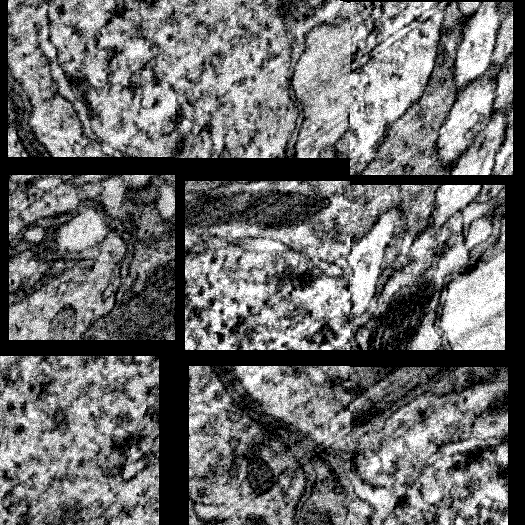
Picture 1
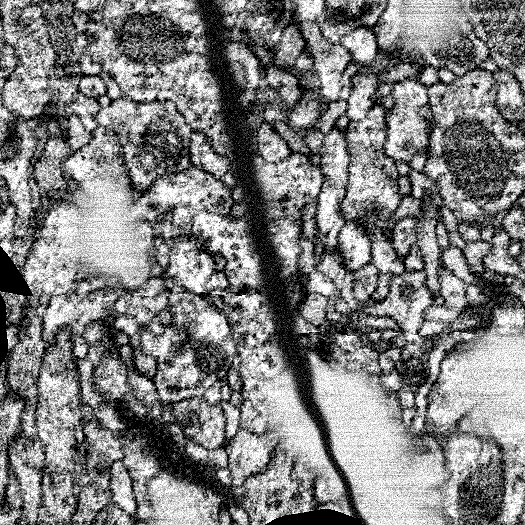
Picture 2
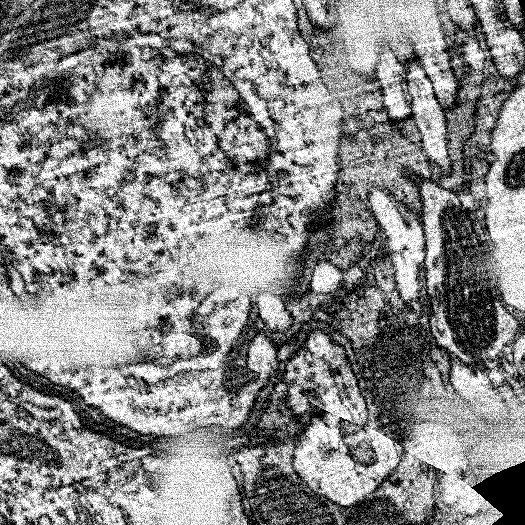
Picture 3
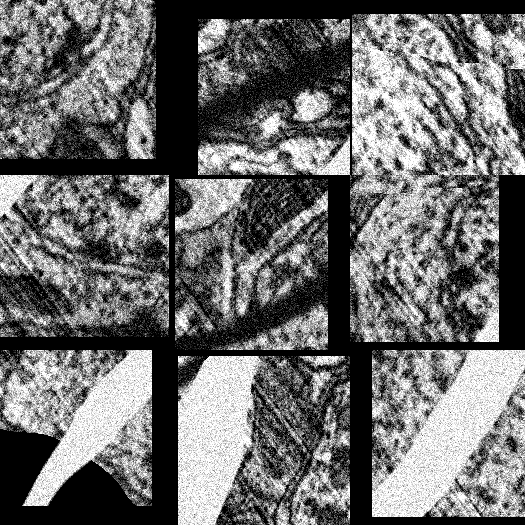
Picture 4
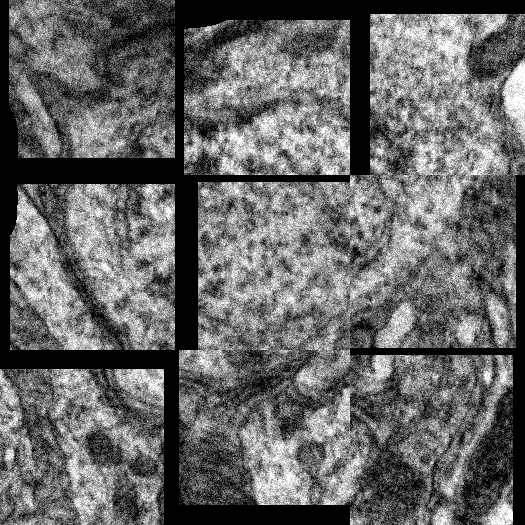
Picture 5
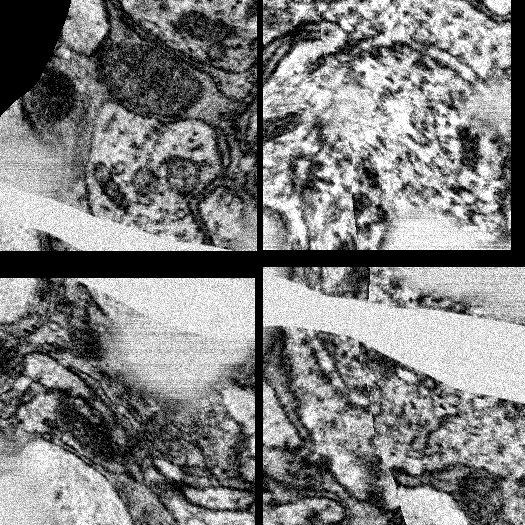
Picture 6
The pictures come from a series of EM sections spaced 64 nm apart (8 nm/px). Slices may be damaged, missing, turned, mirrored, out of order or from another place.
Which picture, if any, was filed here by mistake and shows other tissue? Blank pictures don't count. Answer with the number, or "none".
2

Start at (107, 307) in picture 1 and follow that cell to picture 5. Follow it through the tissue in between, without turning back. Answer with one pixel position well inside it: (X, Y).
(289, 449)

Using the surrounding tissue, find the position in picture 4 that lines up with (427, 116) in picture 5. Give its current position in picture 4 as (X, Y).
(420, 313)

